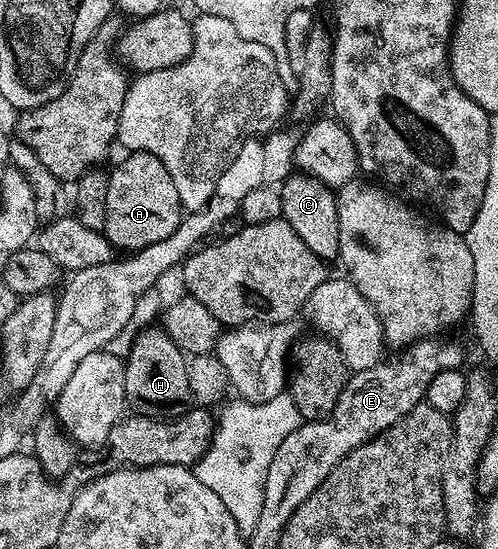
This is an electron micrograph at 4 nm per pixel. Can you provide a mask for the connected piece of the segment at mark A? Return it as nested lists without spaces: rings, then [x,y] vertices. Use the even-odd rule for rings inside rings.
[[[130,151],[125,156],[115,169],[109,170],[108,215],[104,232],[115,250],[137,251],[172,235],[183,219],[184,210],[180,195],[176,195],[176,183],[172,183],[172,175],[168,175],[168,167],[164,167],[156,155]]]

